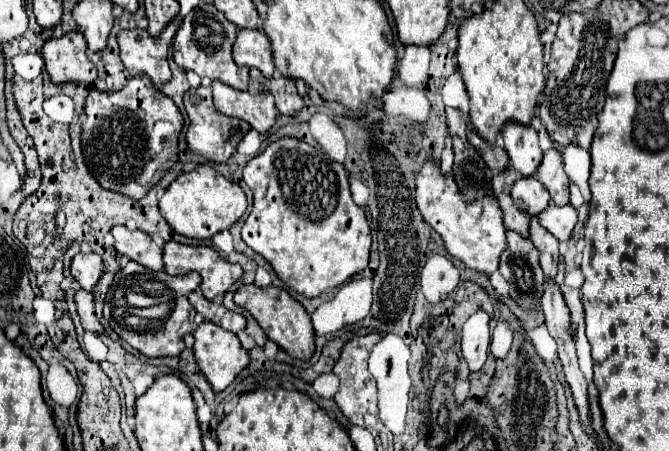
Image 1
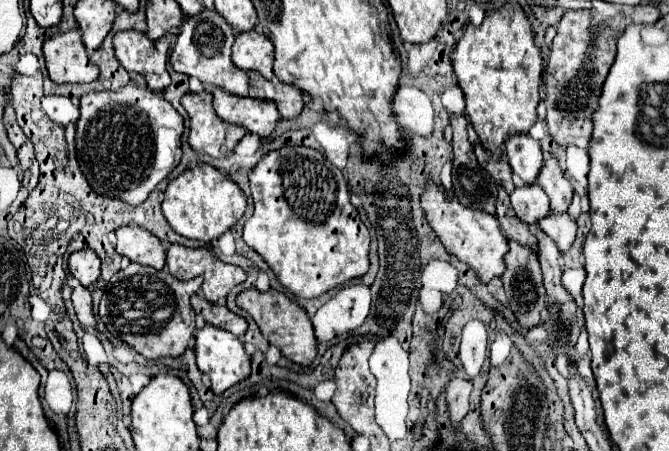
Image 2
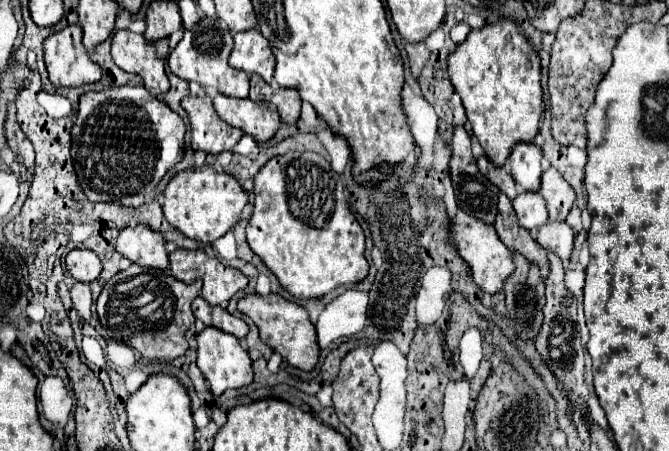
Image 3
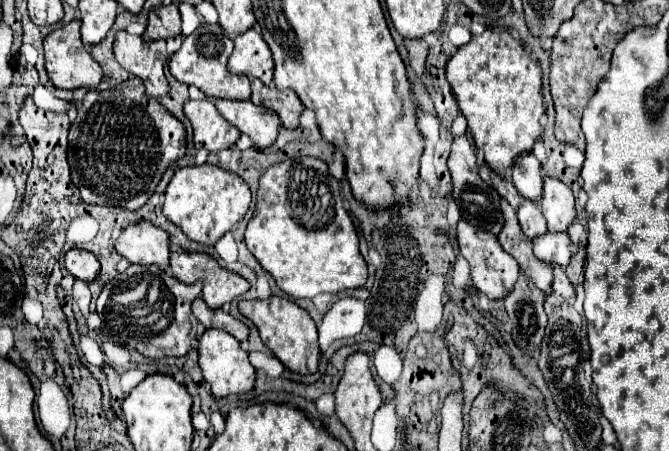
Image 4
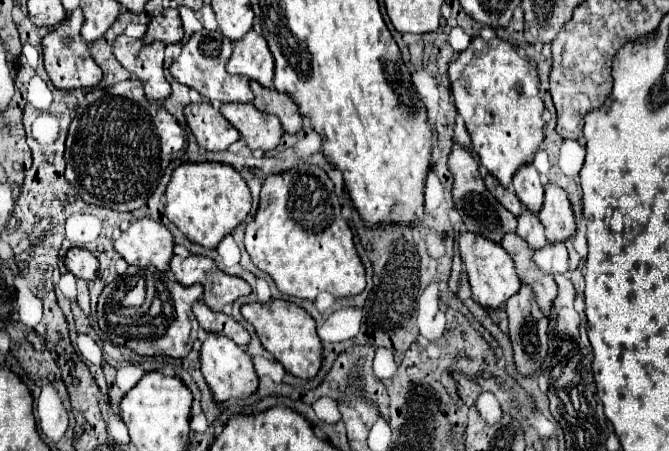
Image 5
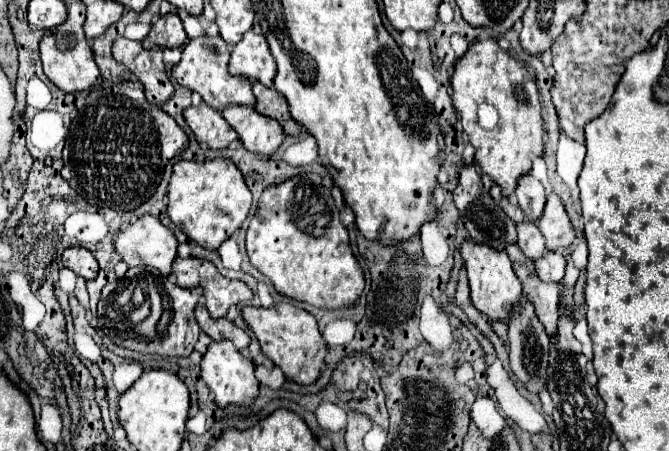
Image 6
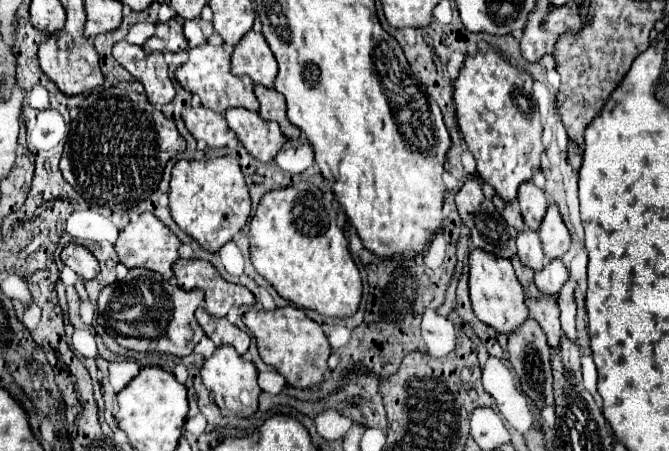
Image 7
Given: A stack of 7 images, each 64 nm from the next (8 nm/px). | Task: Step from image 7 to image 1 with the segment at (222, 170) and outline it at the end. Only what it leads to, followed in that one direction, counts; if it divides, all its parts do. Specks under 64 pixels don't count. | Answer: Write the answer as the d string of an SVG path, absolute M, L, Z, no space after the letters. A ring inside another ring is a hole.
M204 164L196 166L192 172L180 174L164 190L164 196L160 200L160 214L178 234L196 240L210 240L214 234L236 224L246 212L246 206L246 194L242 192L242 188L236 182L224 178L212 166Z

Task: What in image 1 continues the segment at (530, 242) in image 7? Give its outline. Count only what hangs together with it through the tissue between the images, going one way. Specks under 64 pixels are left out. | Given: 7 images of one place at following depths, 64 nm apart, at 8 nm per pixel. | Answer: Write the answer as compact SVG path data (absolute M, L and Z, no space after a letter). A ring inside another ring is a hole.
M522 178L514 182L510 196L522 212L528 212L528 216L538 216L550 204L548 190L536 178Z

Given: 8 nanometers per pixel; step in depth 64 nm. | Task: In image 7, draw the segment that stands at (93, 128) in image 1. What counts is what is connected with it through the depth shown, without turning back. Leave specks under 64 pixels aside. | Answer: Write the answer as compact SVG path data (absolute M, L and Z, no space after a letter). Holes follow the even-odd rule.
M120 82L112 88L92 90L84 100L78 116L70 122L70 136L64 144L60 170L66 182L88 202L112 210L130 210L158 188L166 162L184 148L186 140L176 130L176 124L148 104L144 86L140 82Z

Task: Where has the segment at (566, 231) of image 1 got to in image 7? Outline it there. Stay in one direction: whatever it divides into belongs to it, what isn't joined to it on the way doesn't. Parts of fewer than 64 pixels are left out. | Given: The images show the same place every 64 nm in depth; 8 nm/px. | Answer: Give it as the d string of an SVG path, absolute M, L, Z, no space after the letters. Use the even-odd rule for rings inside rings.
M552 260L548 266L544 266L542 272L534 276L534 284L540 290L540 294L554 300L560 300L560 290L566 280L568 280L568 270L562 264L562 260Z

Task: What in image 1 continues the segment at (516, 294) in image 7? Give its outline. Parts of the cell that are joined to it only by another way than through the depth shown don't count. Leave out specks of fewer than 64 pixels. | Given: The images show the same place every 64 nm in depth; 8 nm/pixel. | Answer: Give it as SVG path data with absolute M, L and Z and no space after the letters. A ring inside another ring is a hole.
M428 162L416 176L416 204L424 220L442 236L448 254L464 262L468 268L480 270L488 276L498 270L500 254L506 246L506 232L502 226L502 212L494 196L466 204L452 174L444 176L436 162Z

